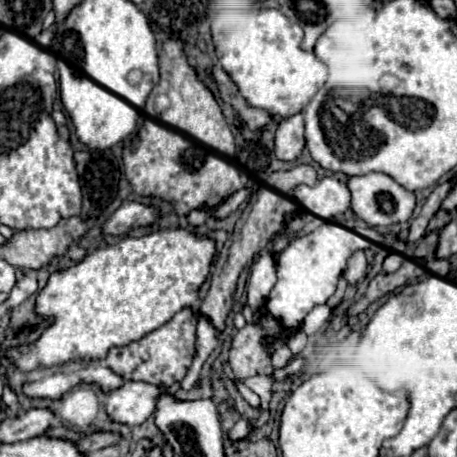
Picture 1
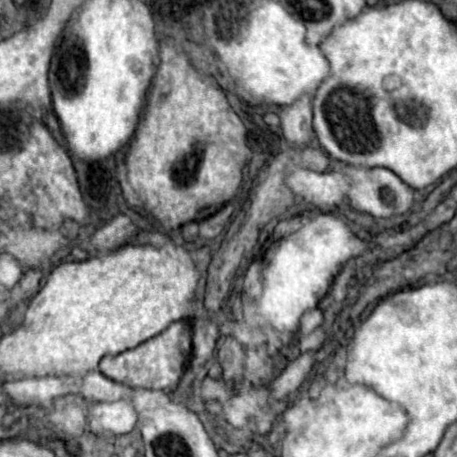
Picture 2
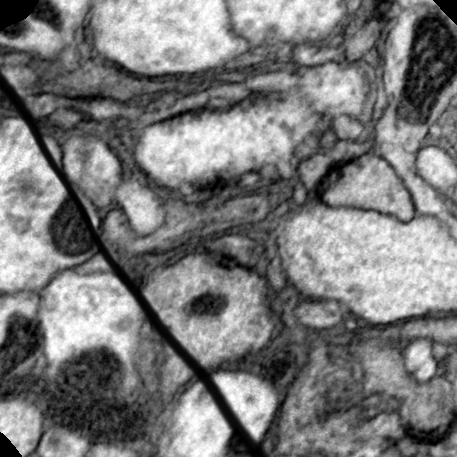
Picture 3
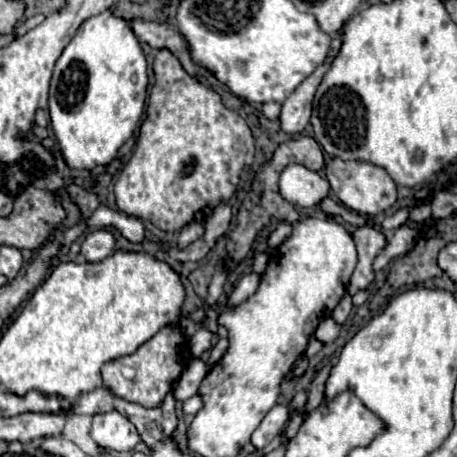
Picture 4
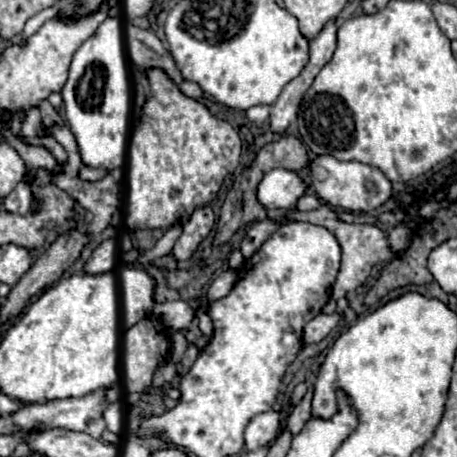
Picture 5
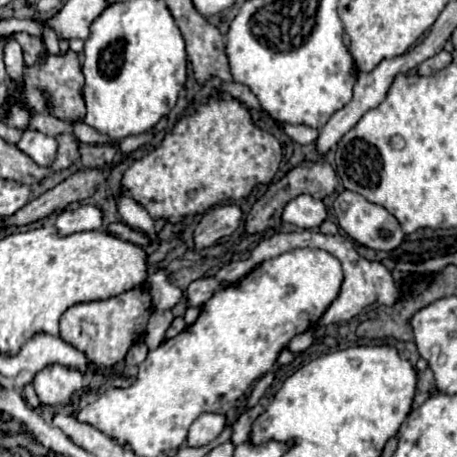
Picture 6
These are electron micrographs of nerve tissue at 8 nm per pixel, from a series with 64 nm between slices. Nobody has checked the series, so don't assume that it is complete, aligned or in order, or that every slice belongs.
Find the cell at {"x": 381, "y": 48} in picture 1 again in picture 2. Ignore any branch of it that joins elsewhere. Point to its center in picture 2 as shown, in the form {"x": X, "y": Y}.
{"x": 426, "y": 130}

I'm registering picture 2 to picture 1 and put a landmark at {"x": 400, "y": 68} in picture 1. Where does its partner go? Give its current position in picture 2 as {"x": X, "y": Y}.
{"x": 406, "y": 68}

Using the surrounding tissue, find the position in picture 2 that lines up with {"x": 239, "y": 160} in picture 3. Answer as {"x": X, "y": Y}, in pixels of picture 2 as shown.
{"x": 259, "y": 289}

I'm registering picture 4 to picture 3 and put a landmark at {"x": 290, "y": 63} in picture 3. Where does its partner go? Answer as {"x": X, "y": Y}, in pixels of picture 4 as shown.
{"x": 290, "y": 397}

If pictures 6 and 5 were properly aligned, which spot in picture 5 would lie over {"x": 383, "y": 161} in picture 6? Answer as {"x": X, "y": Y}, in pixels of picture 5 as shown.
{"x": 347, "y": 113}

